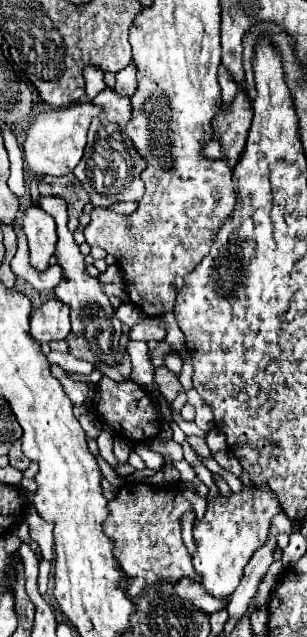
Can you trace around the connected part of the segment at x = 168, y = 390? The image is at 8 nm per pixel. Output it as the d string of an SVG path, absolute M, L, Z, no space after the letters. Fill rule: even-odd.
M158 367L156 369L154 381L158 383L160 393L166 397L166 401L174 401L176 395L182 391L182 385L180 385L178 377L170 369L166 369L166 367Z

